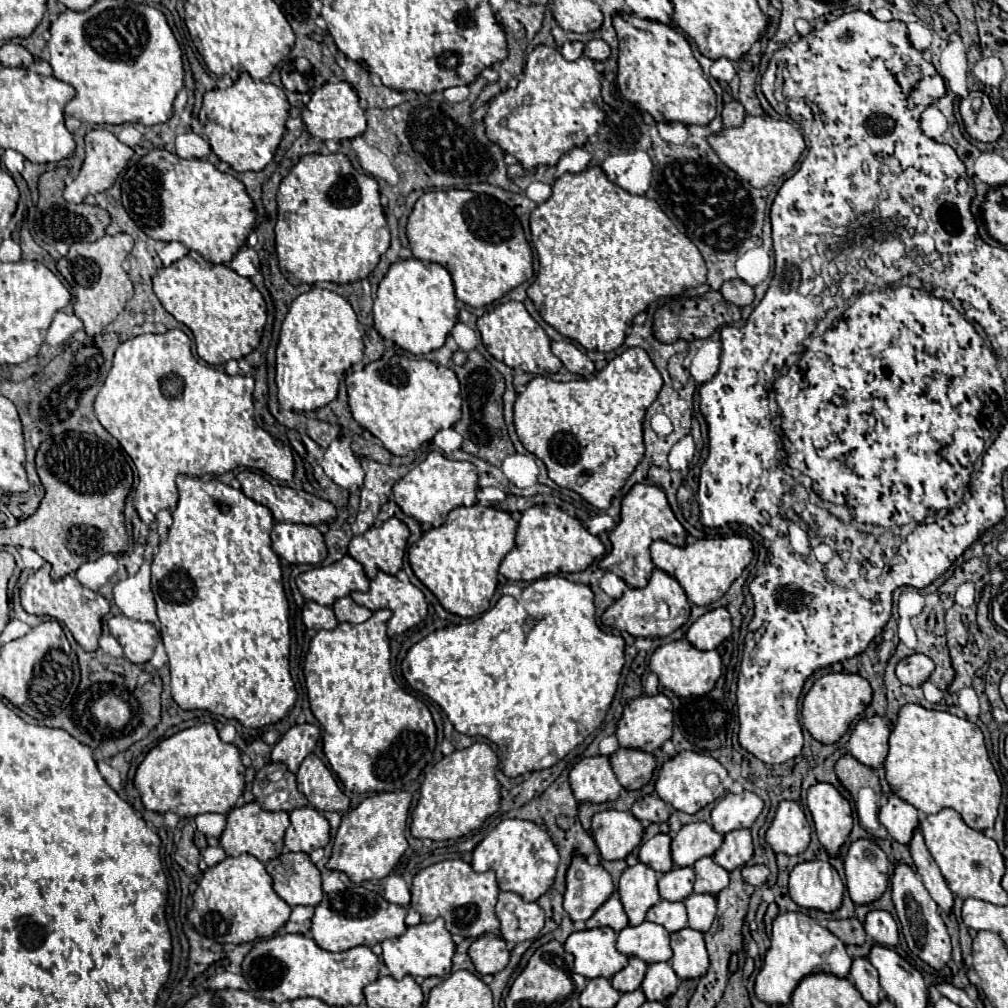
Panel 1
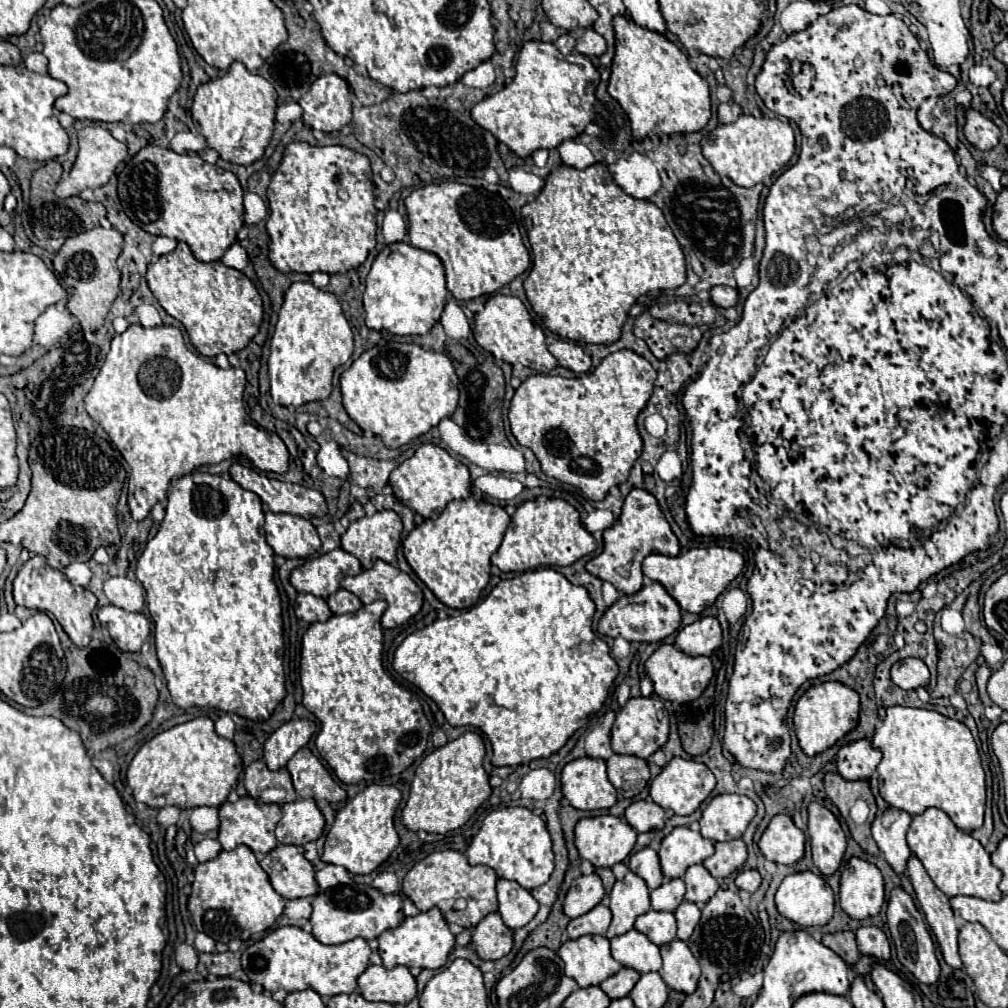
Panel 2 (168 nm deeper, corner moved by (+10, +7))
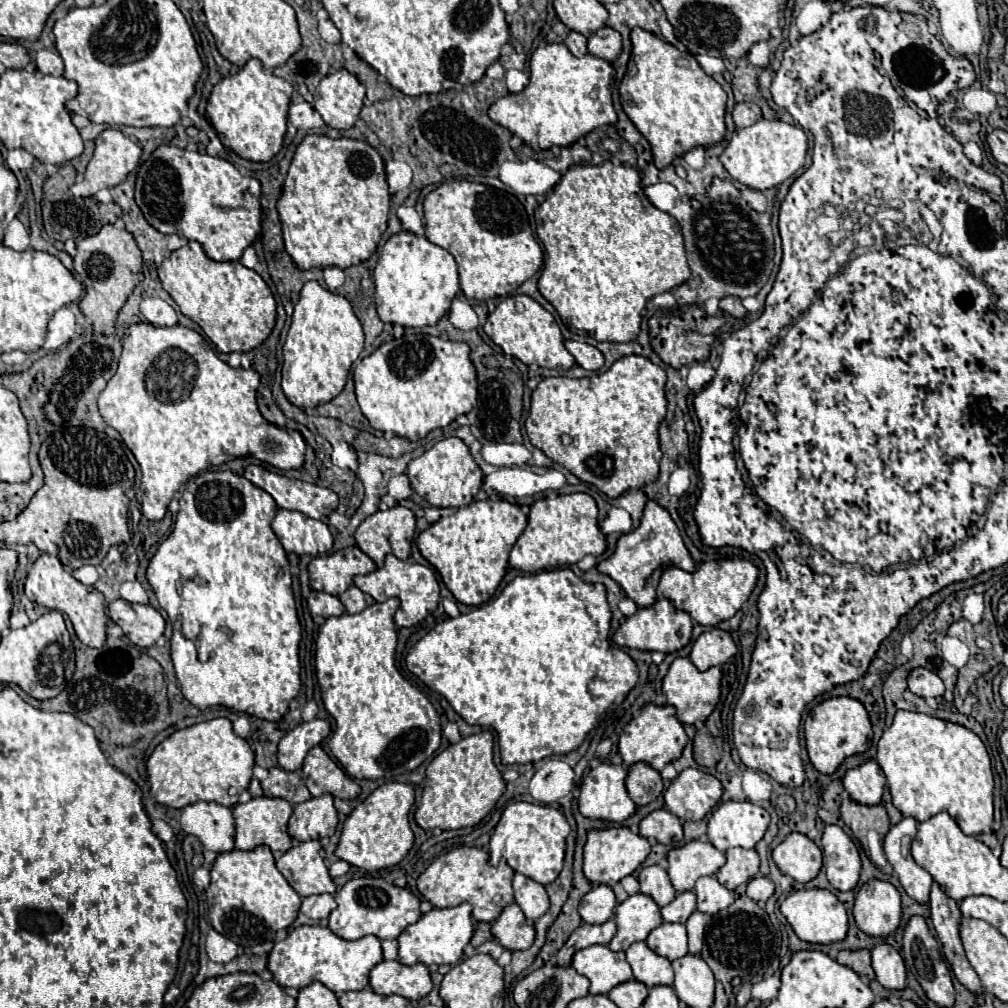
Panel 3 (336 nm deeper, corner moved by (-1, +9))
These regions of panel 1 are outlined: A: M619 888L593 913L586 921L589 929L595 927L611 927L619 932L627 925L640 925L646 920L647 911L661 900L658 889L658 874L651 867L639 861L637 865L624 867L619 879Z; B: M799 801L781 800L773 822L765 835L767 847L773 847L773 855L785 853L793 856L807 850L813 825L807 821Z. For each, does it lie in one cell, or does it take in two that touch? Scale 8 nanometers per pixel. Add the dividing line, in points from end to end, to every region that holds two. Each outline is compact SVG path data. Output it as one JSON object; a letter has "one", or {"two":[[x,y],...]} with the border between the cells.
{"A":{"two":[[617,893],[623,909],[630,924]]},"B":"one"}

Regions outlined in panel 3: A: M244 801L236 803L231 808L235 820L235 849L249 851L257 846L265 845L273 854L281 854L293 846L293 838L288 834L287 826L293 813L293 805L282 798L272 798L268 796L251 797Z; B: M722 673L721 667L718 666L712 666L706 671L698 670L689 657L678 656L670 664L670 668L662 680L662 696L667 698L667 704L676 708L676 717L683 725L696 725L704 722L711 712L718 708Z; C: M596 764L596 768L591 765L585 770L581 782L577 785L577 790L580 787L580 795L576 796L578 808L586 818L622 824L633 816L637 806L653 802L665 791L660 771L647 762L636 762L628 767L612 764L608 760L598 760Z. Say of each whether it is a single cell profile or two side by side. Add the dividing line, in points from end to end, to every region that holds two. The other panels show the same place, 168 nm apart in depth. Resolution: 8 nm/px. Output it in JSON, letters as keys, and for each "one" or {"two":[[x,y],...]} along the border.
{"A":"one","B":"one","C":{"two":[[628,767],[624,781],[625,790],[637,805]]}}

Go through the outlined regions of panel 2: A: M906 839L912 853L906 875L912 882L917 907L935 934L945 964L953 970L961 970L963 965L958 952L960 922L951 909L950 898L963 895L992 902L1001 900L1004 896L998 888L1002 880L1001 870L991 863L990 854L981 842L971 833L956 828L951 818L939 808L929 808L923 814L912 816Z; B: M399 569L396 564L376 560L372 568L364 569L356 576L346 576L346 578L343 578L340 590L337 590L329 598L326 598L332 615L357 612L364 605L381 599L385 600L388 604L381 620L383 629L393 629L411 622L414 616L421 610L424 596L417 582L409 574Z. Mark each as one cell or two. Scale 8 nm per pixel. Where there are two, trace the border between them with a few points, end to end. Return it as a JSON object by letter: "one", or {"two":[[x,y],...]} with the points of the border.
{"A":{"two":[[912,855],[918,859],[930,879],[949,899]]},"B":{"two":[[341,587],[348,589],[363,605]]}}

